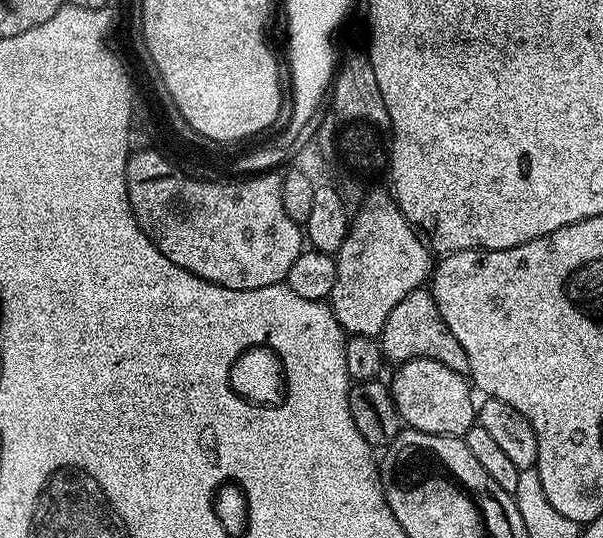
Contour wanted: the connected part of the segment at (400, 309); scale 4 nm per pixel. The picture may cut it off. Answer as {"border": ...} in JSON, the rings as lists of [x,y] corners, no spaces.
{"border":[[[423,287],[415,288],[410,294],[390,310],[390,318],[386,318],[386,326],[380,331],[378,337],[380,351],[384,353],[385,361],[396,360],[397,365],[402,365],[408,360],[442,360],[450,362],[453,370],[464,374],[468,371],[466,350],[462,350],[462,342],[450,334],[450,326],[442,318],[438,310],[438,302],[434,302],[431,291]]]}

